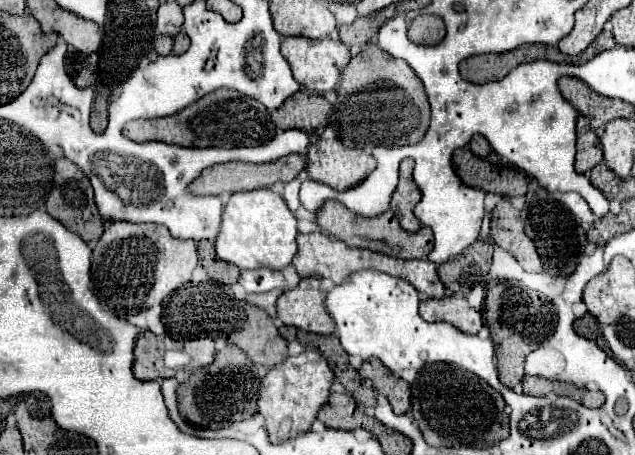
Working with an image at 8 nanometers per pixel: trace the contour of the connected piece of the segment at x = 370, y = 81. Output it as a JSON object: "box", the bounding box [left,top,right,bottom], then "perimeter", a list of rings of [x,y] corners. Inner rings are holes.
{"box":[330,44,430,148],"perimeter":[[[366,44],[352,60],[340,70],[340,84],[336,90],[336,104],[330,114],[330,128],[338,134],[338,140],[350,148],[370,146],[404,146],[416,144],[422,140],[428,122],[430,122],[430,106],[426,100],[424,86],[416,72],[408,66],[408,62],[390,56],[376,44]]]}

